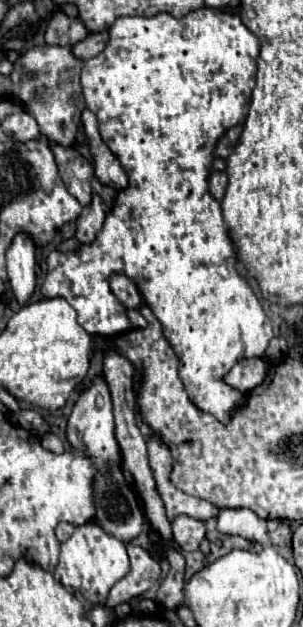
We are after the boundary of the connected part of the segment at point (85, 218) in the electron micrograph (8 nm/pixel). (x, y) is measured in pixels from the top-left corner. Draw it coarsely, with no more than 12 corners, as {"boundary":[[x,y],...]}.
{"boundary":[[98,195],[77,219],[75,237],[93,243],[109,213]]}

